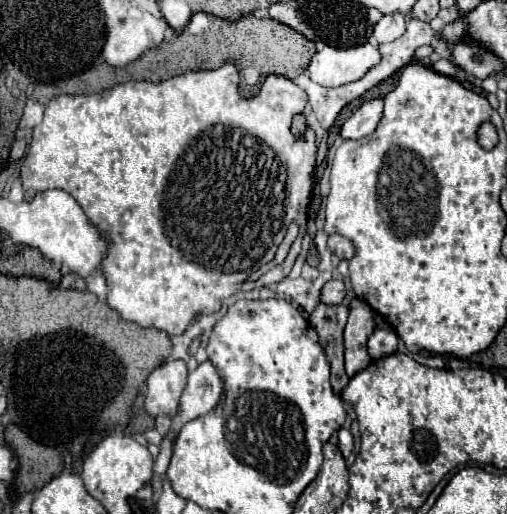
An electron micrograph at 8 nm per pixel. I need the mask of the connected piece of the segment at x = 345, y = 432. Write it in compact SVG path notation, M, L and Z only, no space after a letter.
M341 429L339 431L339 449L341 449L341 453L345 457L351 455L351 451L353 451L353 435L351 435L349 429Z

